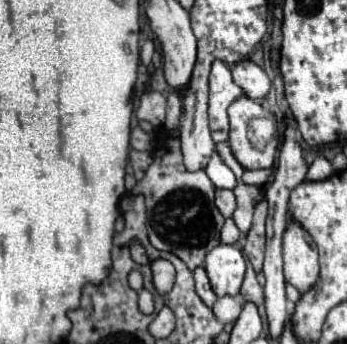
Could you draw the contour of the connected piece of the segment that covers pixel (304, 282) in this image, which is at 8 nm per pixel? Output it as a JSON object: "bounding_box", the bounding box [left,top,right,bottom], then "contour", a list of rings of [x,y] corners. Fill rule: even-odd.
{"bounding_box":[284,221,318,293],"contour":[[[288,221],[284,233],[284,275],[290,285],[300,293],[306,293],[318,281],[318,249],[312,237],[296,223]]]}

